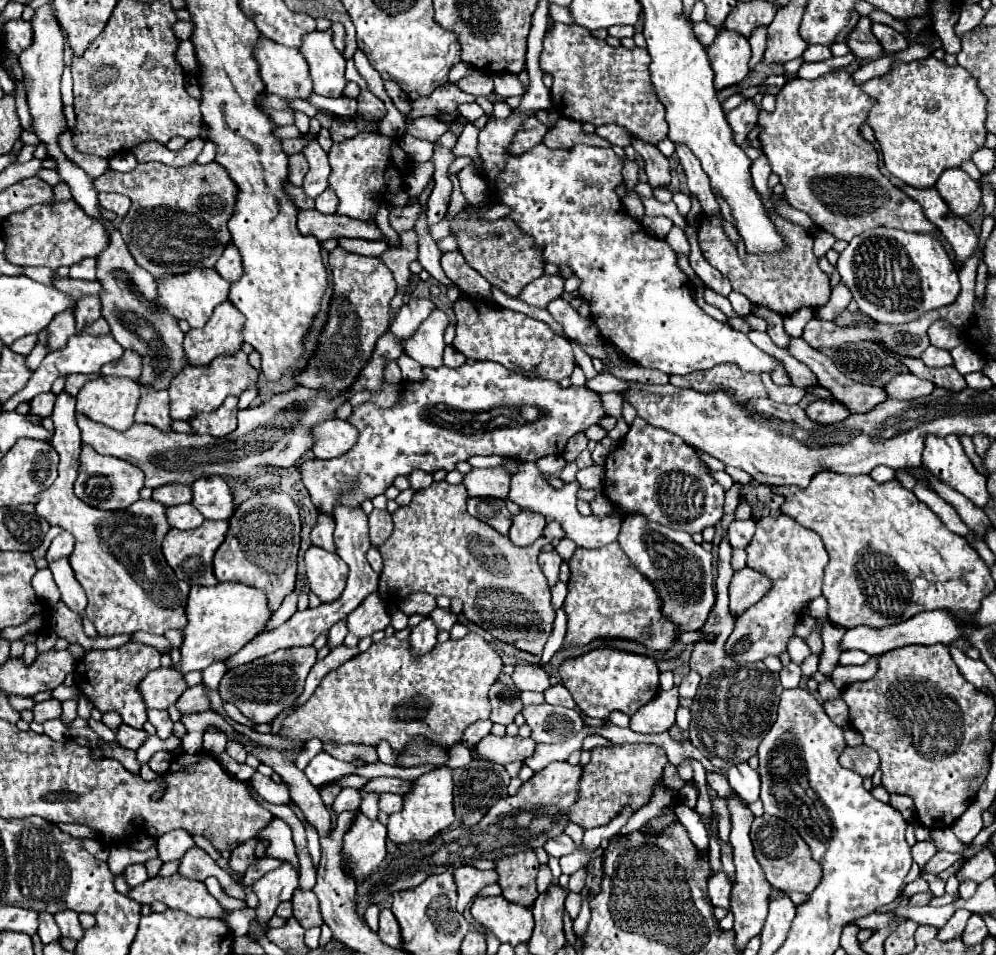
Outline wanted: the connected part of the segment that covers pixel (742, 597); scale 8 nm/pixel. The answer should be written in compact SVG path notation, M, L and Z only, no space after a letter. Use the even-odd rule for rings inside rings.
M749 567L735 571L729 585L729 611L733 617L739 617L751 605L755 605L771 587L771 581L765 575L751 571Z

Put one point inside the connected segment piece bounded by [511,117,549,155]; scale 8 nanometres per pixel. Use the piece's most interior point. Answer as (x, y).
(533, 132)

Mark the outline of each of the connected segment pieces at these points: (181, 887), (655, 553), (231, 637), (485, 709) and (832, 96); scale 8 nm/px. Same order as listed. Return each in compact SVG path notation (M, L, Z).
M179 875L147 879L139 887L131 889L131 899L141 905L161 901L167 907L185 911L193 917L221 917L223 913L217 899L209 899L209 891L203 883Z
M627 515L621 525L619 545L625 557L655 587L661 599L661 615L671 621L679 633L699 631L715 603L715 581L711 553L697 545L689 533L667 529L643 517Z
M217 583L213 587L191 587L191 595L185 605L187 625L181 629L183 643L179 647L181 661L173 665L179 673L203 671L213 661L235 655L247 641L251 641L267 623L271 613L267 611L267 597L263 591L241 583Z
M467 633L459 641L437 643L435 649L423 657L409 655L409 641L397 641L395 637L385 637L373 643L365 653L355 655L345 661L341 667L329 671L321 685L315 689L311 699L299 707L295 713L287 715L281 725L281 735L291 737L297 743L305 743L313 737L323 743L341 745L341 743L365 743L375 747L377 741L385 739L395 751L403 749L403 743L411 735L427 735L439 743L455 745L461 741L461 735L467 725L487 719L491 705L487 699L489 687L497 681L503 661L499 653L477 633Z
M845 69L829 71L813 81L801 77L789 79L777 93L775 111L759 113L761 151L769 159L773 173L779 175L787 201L795 209L807 213L819 229L835 235L835 239L851 241L855 235L879 225L913 233L937 231L937 227L933 227L933 223L925 217L919 203L895 187L879 171L879 155L875 147L861 135L861 125L867 123L867 115L873 103L875 99L871 99Z

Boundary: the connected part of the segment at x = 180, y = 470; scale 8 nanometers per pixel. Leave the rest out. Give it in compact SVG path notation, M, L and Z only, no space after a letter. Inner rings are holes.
M387 331L377 339L377 345L371 357L367 359L357 379L345 393L331 399L323 387L321 389L309 389L303 385L293 387L285 393L273 395L267 403L241 411L239 427L225 437L161 431L147 423L133 423L133 427L129 427L125 433L119 433L111 427L105 427L83 415L77 415L81 439L83 443L93 445L95 451L99 451L101 455L113 455L137 465L145 473L145 487L151 487L151 489L173 485L173 483L191 485L195 479L209 477L209 475L241 477L241 475L257 473L259 487L275 485L281 470L297 465L299 459L313 447L313 433L311 433L313 425L327 419L335 419L337 407L343 403L349 403L349 399L359 391L381 393L383 385L387 385L385 381L387 361L399 359L401 355L405 355L401 347L403 347L403 339L397 339L391 331Z

